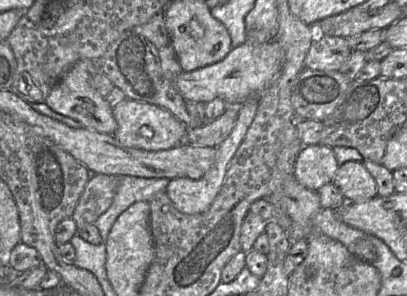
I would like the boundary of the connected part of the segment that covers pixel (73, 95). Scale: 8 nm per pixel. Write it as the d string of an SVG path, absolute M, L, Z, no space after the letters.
M84 59L76 62L52 88L45 103L54 112L80 122L87 129L113 135L117 129L117 122L113 116L112 107L91 84L91 79L97 71L99 71L97 61Z

